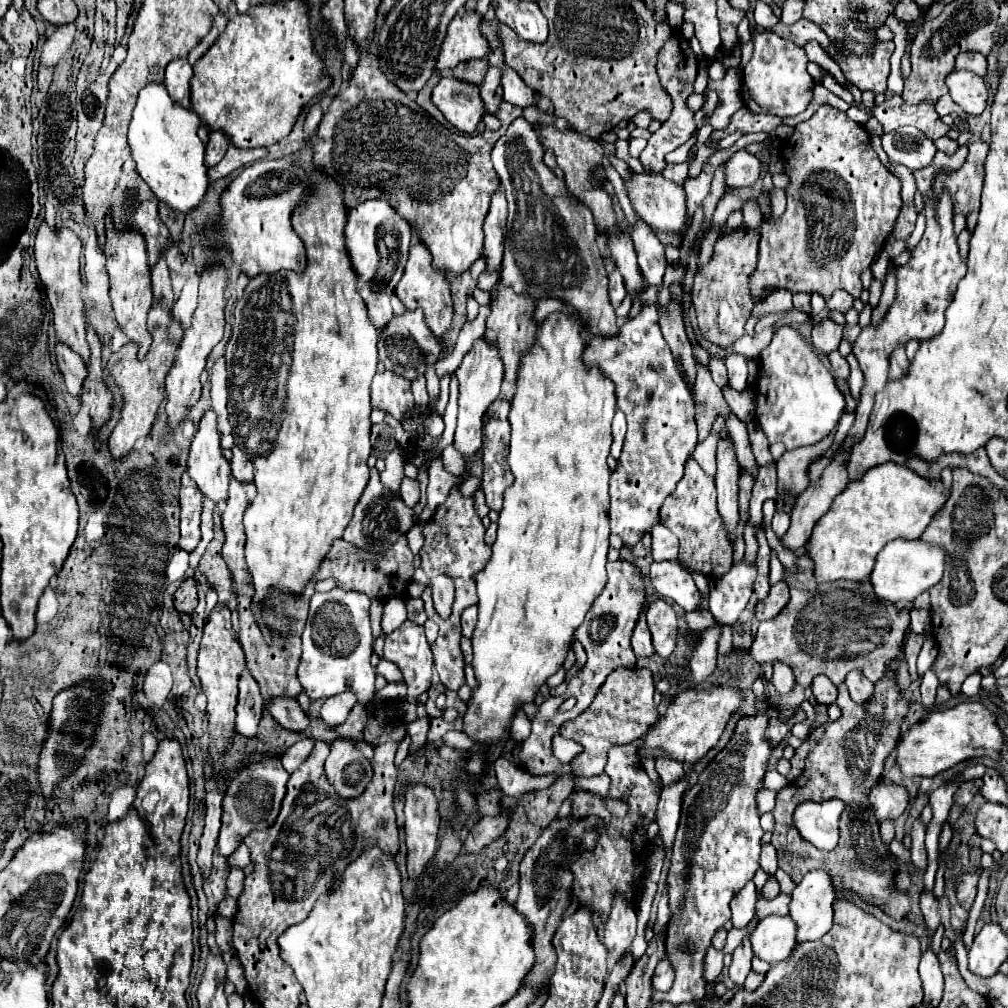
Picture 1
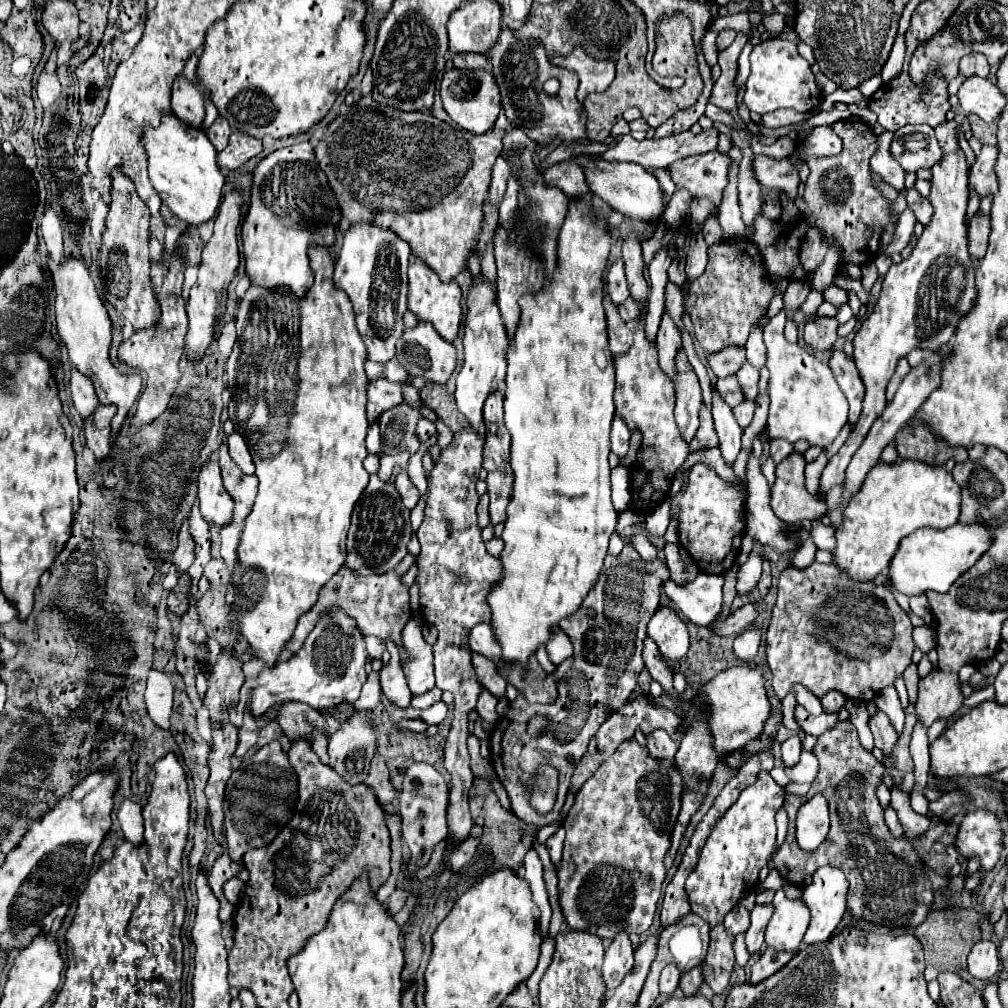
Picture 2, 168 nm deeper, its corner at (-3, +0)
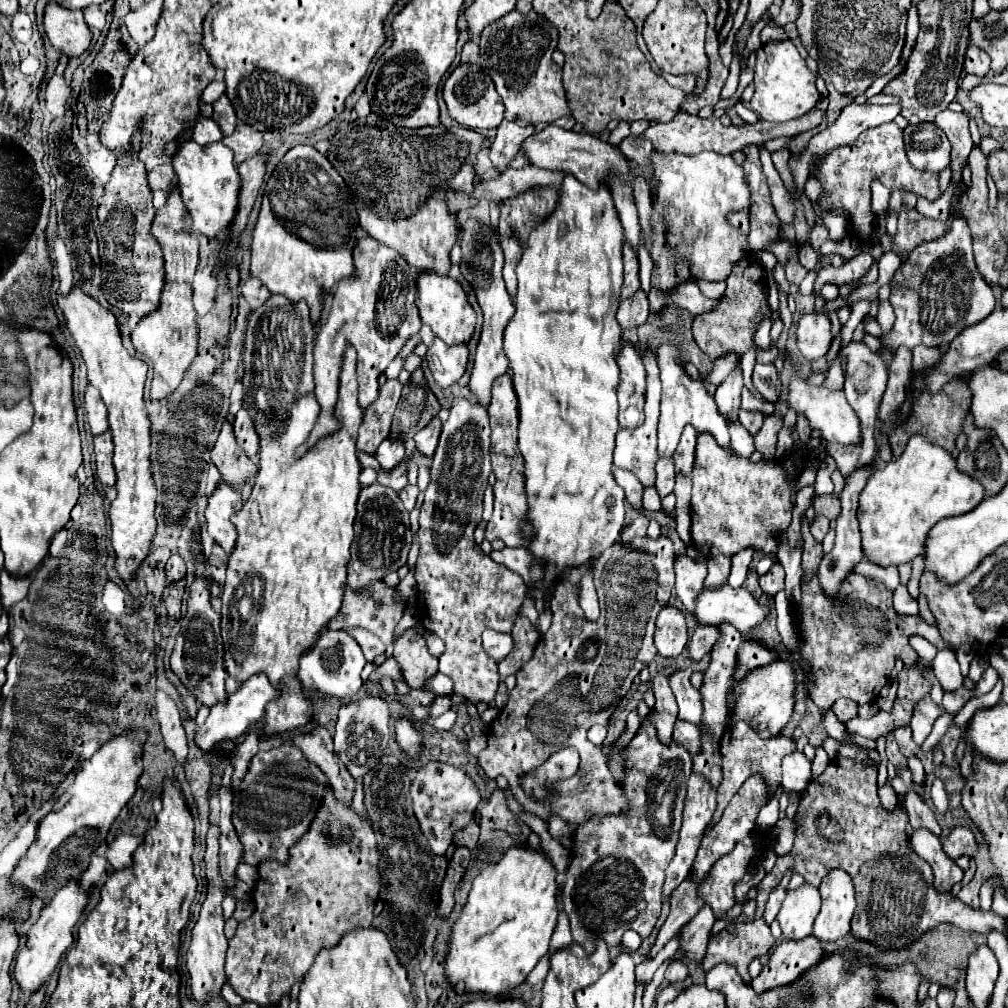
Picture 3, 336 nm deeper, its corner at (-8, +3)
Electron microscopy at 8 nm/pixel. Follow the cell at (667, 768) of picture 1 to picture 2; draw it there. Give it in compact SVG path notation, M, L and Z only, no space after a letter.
M655 729L653 733L647 733L645 737L647 737L647 749L649 749L651 757L673 761L679 745L669 733L665 733L663 729Z

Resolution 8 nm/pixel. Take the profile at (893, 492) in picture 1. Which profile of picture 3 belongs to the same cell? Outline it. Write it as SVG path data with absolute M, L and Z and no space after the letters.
M912 436L906 444L904 454L888 462L884 468L876 470L860 494L858 522L862 534L862 558L878 566L890 566L890 564L898 566L914 560L916 556L922 554L928 530L942 518L960 516L974 510L982 502L982 492L984 490L976 480L972 480L968 474L956 468L956 460L944 448L938 448L920 436Z

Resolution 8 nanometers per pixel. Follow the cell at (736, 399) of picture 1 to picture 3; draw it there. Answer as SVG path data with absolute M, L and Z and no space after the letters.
M740 410L740 424L742 424L752 436L760 430L762 422L764 422L762 412L746 412L746 410Z

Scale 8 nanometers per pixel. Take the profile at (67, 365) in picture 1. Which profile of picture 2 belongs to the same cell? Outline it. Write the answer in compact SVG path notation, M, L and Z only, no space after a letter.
M73 369L73 373L71 373L71 395L73 395L75 409L79 411L79 415L83 419L87 419L95 413L95 407L99 405L99 401L95 397L95 389L93 389L91 381L85 375L81 375L77 369Z

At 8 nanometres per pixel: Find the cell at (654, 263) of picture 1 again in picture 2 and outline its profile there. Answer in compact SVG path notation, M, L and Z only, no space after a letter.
M665 313L657 333L657 353L659 353L659 367L671 379L675 379L675 353L679 349L681 349L681 335L671 317Z

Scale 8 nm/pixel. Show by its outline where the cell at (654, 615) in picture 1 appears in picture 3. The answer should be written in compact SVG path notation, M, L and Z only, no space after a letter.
M674 606L662 608L654 632L654 644L658 654L666 658L676 658L684 650L686 642L688 642L688 626L684 614Z

